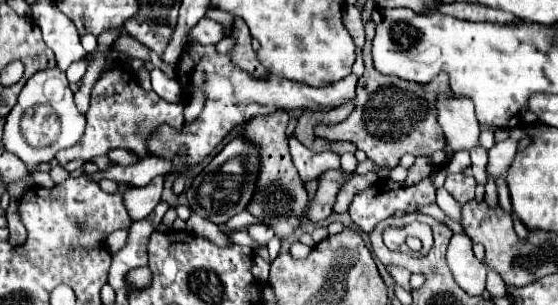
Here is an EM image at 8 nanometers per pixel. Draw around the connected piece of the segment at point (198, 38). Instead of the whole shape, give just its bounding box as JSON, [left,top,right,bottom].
[186,17,224,47]

